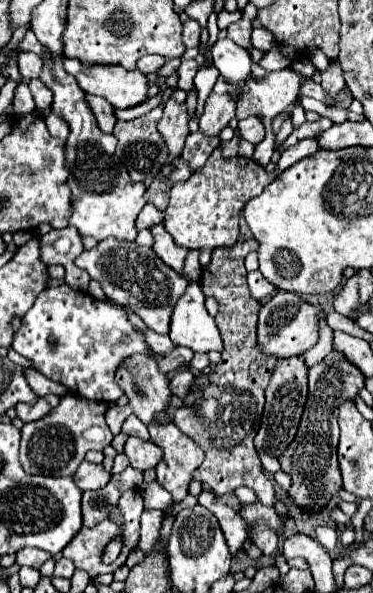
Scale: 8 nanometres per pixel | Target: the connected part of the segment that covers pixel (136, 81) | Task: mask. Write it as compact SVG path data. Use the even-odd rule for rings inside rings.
M65 59L63 63L85 93L105 97L115 109L135 107L147 99L147 77L139 69L83 67L75 59Z

